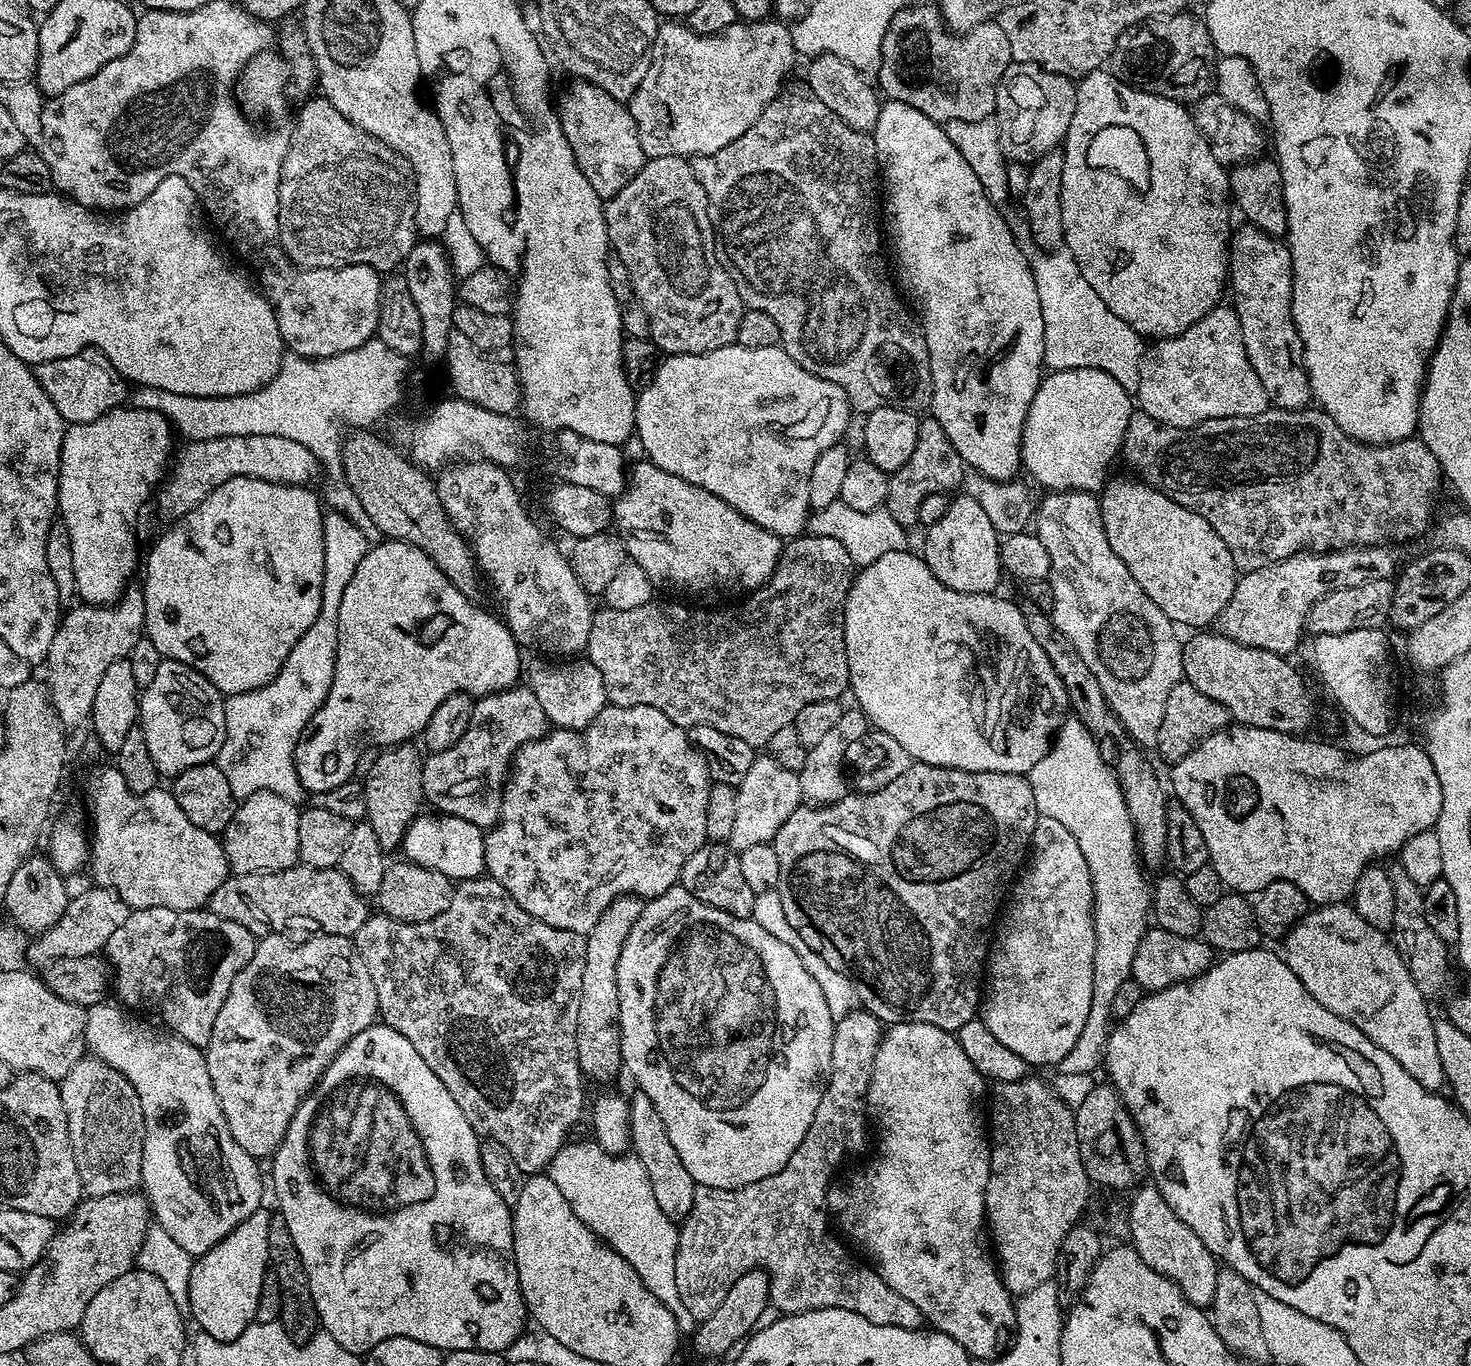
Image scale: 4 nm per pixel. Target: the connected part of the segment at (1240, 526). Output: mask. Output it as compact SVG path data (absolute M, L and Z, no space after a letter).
M1309 406L1298 410L1269 407L1262 414L1253 416L1231 416L1230 418L1214 418L1192 428L1179 428L1158 422L1150 418L1150 414L1139 410L1133 411L1130 422L1126 426L1122 460L1125 460L1131 471L1144 483L1152 488L1165 492L1174 502L1194 510L1194 514L1202 514L1210 526L1214 526L1214 534L1226 542L1230 554L1234 558L1237 569L1241 573L1253 572L1271 564L1281 564L1286 558L1303 553L1305 550L1312 552L1327 552L1338 548L1358 548L1361 546L1384 546L1388 540L1412 540L1420 536L1428 528L1432 520L1432 503L1436 500L1436 491L1442 484L1442 473L1438 458L1430 454L1430 446L1426 446L1419 438L1396 440L1392 444L1364 444L1356 440L1330 414L1326 414L1319 407Z

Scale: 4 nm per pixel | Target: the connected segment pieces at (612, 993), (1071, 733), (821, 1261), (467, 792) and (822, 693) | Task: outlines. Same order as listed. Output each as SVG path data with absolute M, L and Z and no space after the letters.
M620 896L603 911L594 929L585 936L585 969L582 970L582 994L578 1006L578 1062L589 1081L612 1080L621 1075L620 1007L618 1006L618 960L633 924L641 917L645 901L638 896Z
M1075 718L1065 719L1060 725L1060 730L1052 741L1052 747L1027 773L1030 786L1034 790L1034 802L1039 815L1046 818L1055 818L1062 822L1070 834L1074 834L1074 842L1086 858L1086 866L1090 866L1090 878L1094 890L1094 902L1092 903L1092 916L1094 918L1094 930L1096 931L1096 949L1094 950L1094 977L1093 993L1091 994L1090 1012L1086 1016L1086 1023L1078 1036L1069 1055L1062 1058L1056 1065L1056 1070L1066 1076L1082 1076L1092 1070L1099 1069L1103 1063L1104 1044L1109 1033L1111 1010L1110 1004L1117 994L1122 982L1132 975L1132 962L1134 953L1138 948L1138 942L1142 942L1145 932L1150 927L1150 884L1144 881L1146 875L1142 867L1138 845L1136 843L1136 827L1132 824L1130 814L1126 810L1124 795L1120 789L1120 782L1116 779L1116 773L1104 761L1100 753L1101 745L1095 736L1081 720Z
M853 1010L836 1020L832 1065L822 1102L818 1102L818 1111L814 1114L814 1122L810 1122L806 1138L802 1138L798 1150L794 1150L790 1162L786 1162L778 1174L770 1174L770 1178L762 1178L762 1182L741 1188L697 1187L694 1206L678 1228L680 1237L678 1254L674 1258L674 1282L678 1282L682 1306L686 1306L698 1322L714 1314L730 1286L734 1286L742 1274L759 1265L772 1280L770 1304L773 1309L777 1308L777 1313L841 1308L854 1310L854 1314L862 1314L862 1318L870 1318L870 1322L878 1322L878 1326L917 1327L918 1313L914 1302L902 1298L898 1290L890 1290L875 1268L867 1263L856 1264L855 1258L844 1249L845 1241L830 1227L830 1213L826 1207L836 1167L843 1162L847 1152L862 1151L864 1139L870 1136L868 1087L881 1035L881 1021L867 1010Z
M527 686L507 688L505 692L479 697L474 706L474 714L470 718L470 726L466 726L466 734L462 734L462 738L458 738L454 746L424 756L422 790L425 801L429 805L433 804L437 813L466 818L466 822L474 822L474 826L485 830L492 828L500 821L504 785L508 782L508 773L512 767L512 759L516 757L516 751L526 742L543 736L549 728L542 706L536 700L532 689Z
M802 534L797 540L792 540L783 545L780 550L780 557L778 558L778 566L774 570L774 574L761 587L757 588L755 592L747 597L748 600L741 608L720 608L717 612L707 612L704 608L687 608L684 604L667 604L666 601L660 598L654 598L646 606L637 606L635 610L614 610L613 608L601 607L599 611L592 617L592 625L590 626L590 638L588 639L588 646L586 649L587 659L591 660L594 666L598 666L598 670L602 674L602 682L608 691L608 704L617 704L618 706L642 706L649 704L658 710L662 710L662 714L666 714L666 718L670 718L670 722L674 722L679 728L689 729L695 726L714 726L714 730L722 730L722 734L730 734L734 738L742 738L742 742L753 746L767 746L770 738L774 738L774 734L778 734L778 730L782 730L782 726L792 724L796 719L798 710L803 710L804 707L810 706L810 702L822 702L823 700L840 700L841 697L849 691L848 687L848 663L846 662L846 642L844 641L844 611L846 610L846 598L848 591L852 589L852 582L854 579L854 565L849 554L846 552L841 542L836 542L834 538L812 536L809 534Z

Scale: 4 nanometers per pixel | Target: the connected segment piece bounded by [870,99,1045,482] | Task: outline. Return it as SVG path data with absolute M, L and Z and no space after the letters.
M885 99L881 103L878 110L878 122L873 126L870 133L874 146L876 147L876 163L878 165L879 175L882 177L882 212L888 216L892 216L892 244L896 247L896 268L894 264L894 276L898 281L899 291L902 293L903 299L918 313L918 323L926 338L926 350L930 354L930 374L932 375L932 402L930 405L930 414L938 422L938 426L942 426L942 430L946 430L946 438L950 438L950 442L954 446L954 450L958 450L958 454L964 459L965 465L974 471L980 471L986 478L997 482L1013 479L1021 471L1022 465L1020 462L1020 443L1022 442L1022 430L1026 422L1026 414L1030 410L1030 402L1034 398L1034 394L1038 390L1042 379L1042 371L1045 367L1044 362L1044 323L1042 322L1042 302L1038 302L1038 286L1034 286L1034 274L1032 273L1032 265L1029 257L1024 257L1021 241L1017 240L1014 235L1013 225L1008 225L1006 221L1000 217L1001 209L993 204L991 198L982 190L982 182L978 182L978 178L974 175L970 165L962 158L962 154L954 146L954 142L950 140L945 132L945 125L939 124L936 120L926 118L926 114L922 114L922 110L914 110L914 106L906 106L906 102L898 102L897 100Z

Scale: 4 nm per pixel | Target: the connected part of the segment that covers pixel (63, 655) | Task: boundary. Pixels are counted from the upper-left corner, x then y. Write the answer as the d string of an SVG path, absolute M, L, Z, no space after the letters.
M125 587L120 599L115 604L97 606L81 603L79 606L67 609L61 615L60 625L56 627L54 634L54 642L50 642L50 650L48 651L46 683L54 710L58 714L61 726L66 730L80 728L83 724L85 727L89 723L94 698L98 690L98 682L102 682L102 674L106 674L110 662L128 657L132 647L142 639L144 632L144 594L139 587L132 587Z

